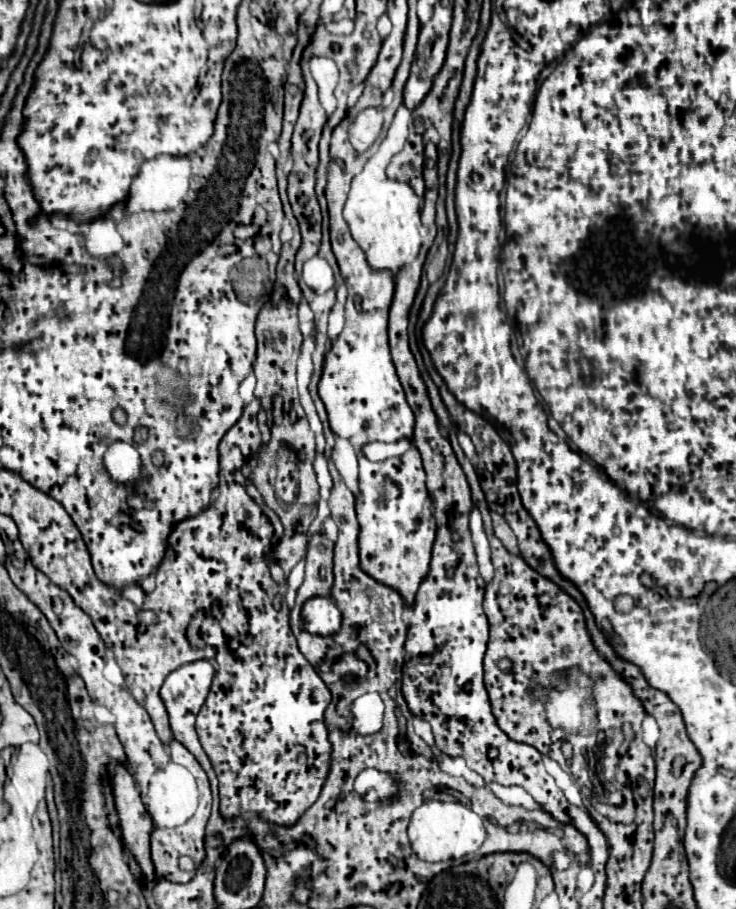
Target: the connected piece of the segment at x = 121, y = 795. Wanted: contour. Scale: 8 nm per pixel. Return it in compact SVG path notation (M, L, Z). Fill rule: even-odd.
M117 766L113 772L113 794L121 822L123 842L131 852L131 856L135 858L135 862L139 864L139 870L143 872L143 880L153 882L157 878L155 866L151 864L153 822L141 802L133 776L123 766Z

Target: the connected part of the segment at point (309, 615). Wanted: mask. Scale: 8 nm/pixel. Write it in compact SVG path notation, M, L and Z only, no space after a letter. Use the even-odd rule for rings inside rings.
M315 596L303 604L301 618L305 622L305 630L319 636L331 636L341 628L341 612L331 598Z

